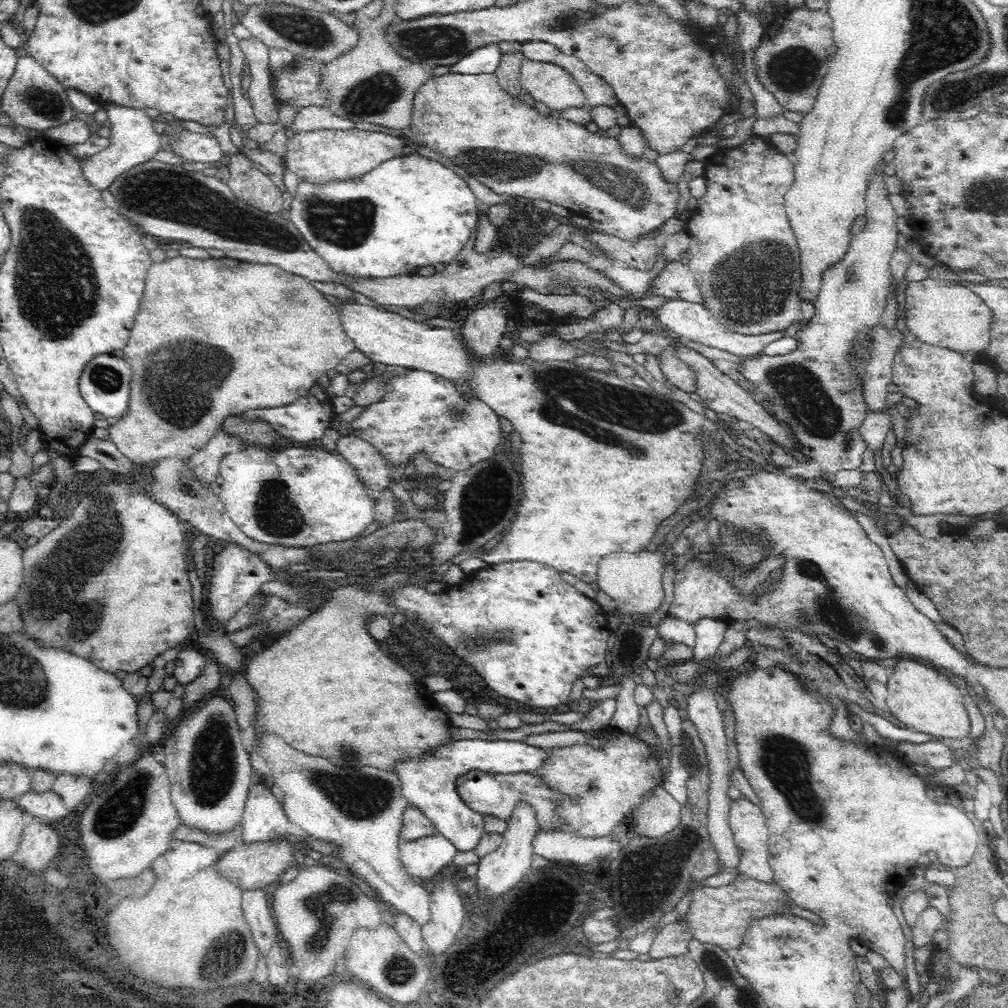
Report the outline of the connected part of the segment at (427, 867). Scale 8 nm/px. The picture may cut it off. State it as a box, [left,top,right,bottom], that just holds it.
[399,831,456,879]

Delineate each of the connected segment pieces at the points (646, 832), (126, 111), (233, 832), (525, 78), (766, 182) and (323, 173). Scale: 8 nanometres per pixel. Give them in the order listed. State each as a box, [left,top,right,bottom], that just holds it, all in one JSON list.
[[632,787,680,838],[82,106,160,190],[174,822,246,856],[519,59,587,111],[686,134,801,335],[282,128,404,181]]

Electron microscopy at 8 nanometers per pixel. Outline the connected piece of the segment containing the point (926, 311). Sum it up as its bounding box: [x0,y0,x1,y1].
[905,275,989,352]

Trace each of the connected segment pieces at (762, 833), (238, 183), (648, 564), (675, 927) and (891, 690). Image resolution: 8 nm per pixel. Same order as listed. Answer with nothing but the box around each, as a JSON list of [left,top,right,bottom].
[[727,795,777,886],[226,153,283,214],[596,550,663,618],[648,920,692,959],[885,657,970,744]]

